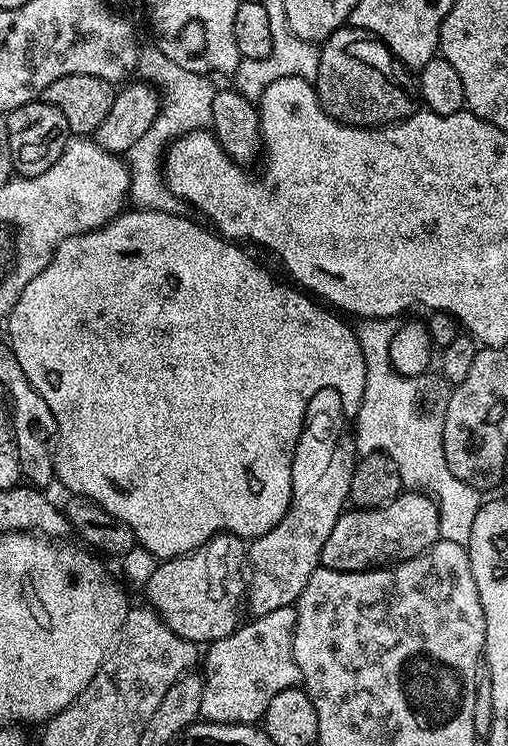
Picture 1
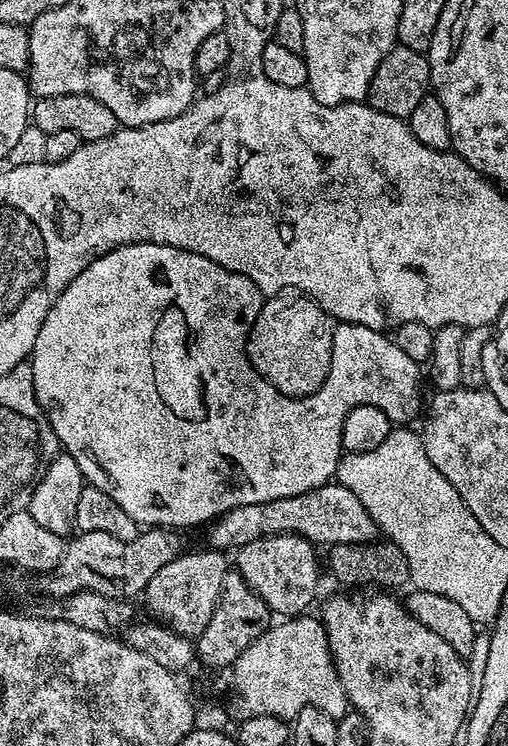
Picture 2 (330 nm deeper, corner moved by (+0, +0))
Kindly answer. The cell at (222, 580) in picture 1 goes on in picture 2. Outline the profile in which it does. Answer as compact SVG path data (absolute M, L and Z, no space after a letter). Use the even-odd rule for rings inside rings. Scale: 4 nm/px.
M271 536L258 538L235 553L234 568L248 583L248 588L262 602L266 602L269 613L280 618L303 616L309 611L316 587L320 584L320 564L316 561L317 545L300 536Z

